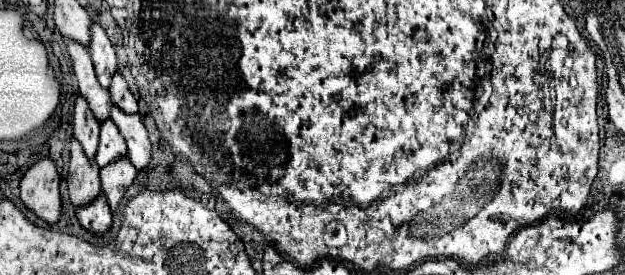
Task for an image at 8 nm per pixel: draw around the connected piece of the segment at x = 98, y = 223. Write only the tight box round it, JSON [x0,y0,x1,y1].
[77,193,113,235]

